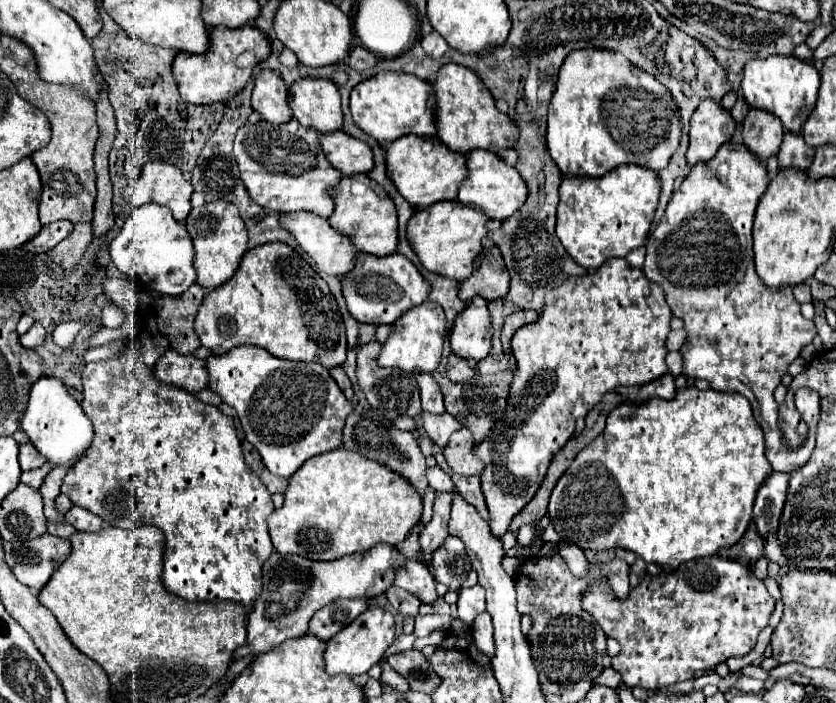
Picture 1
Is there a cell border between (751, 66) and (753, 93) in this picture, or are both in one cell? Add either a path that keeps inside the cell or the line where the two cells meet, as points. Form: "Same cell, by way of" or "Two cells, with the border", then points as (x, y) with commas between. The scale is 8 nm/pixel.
Same cell, by way of (757, 79)

